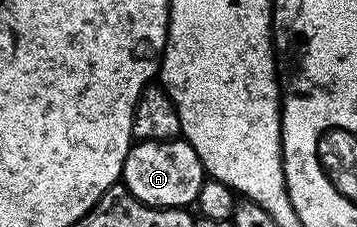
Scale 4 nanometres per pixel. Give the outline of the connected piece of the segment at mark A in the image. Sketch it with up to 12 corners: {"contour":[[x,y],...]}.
{"contour":[[182,138],[140,140],[126,191],[154,208],[187,208],[205,173]]}

